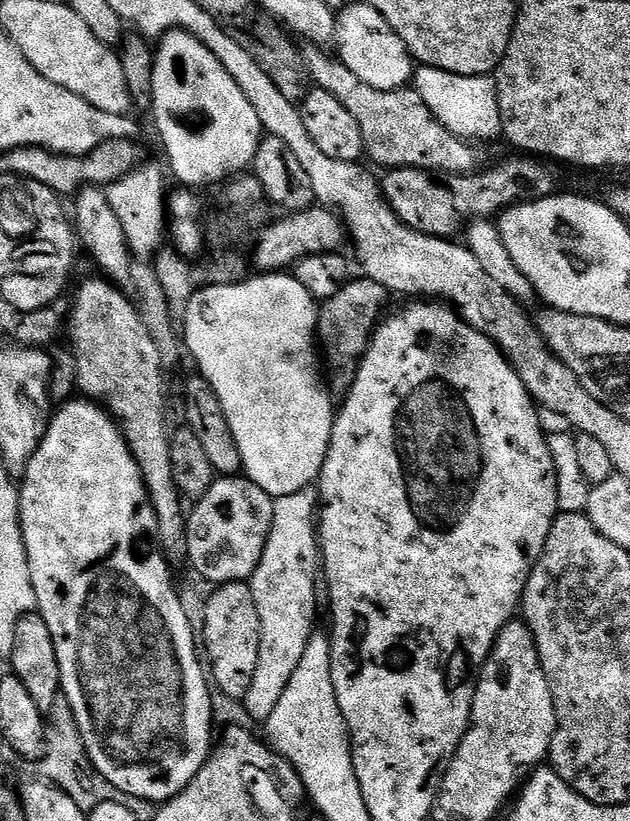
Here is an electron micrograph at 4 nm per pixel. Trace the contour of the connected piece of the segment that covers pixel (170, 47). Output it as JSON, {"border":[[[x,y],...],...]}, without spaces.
{"border":[[[177,30],[166,33],[160,37],[154,51],[154,102],[150,115],[156,119],[156,132],[164,143],[170,172],[172,167],[173,174],[184,183],[181,185],[201,190],[207,184],[216,184],[219,180],[231,181],[245,170],[251,169],[262,139],[262,129],[258,114],[254,114],[254,106],[246,102],[242,86],[238,86],[238,82],[230,78],[230,70],[226,70],[226,66],[218,62],[216,55],[189,32]]]}

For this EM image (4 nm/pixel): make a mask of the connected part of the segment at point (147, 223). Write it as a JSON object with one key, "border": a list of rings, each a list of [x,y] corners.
{"border":[[[141,163],[133,172],[106,188],[110,206],[114,206],[114,214],[118,214],[118,222],[122,222],[122,230],[126,230],[128,245],[136,258],[148,258],[144,256],[154,255],[163,246],[164,240],[166,244],[165,169],[161,168],[156,164]]]}

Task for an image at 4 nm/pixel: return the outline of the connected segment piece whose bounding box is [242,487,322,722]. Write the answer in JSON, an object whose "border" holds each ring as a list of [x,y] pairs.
{"border":[[[303,488],[298,494],[275,497],[270,534],[250,581],[254,606],[258,606],[258,618],[262,622],[258,670],[254,670],[254,682],[250,682],[250,690],[242,701],[252,720],[263,722],[274,714],[286,682],[294,678],[298,662],[309,655],[308,643],[316,624],[316,576],[318,580],[321,568],[317,489]]]}

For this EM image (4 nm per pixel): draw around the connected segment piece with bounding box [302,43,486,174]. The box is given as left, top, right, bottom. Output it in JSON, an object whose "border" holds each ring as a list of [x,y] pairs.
{"border":[[[305,43],[302,51],[311,83],[326,90],[326,94],[334,94],[334,98],[338,98],[338,102],[350,110],[354,122],[358,122],[367,159],[372,159],[373,165],[381,164],[384,170],[424,168],[427,172],[457,174],[471,174],[485,167],[484,152],[480,149],[483,147],[450,134],[450,130],[446,130],[446,126],[442,126],[442,122],[430,114],[430,106],[422,102],[415,87],[374,90],[374,86],[366,86],[362,78],[357,78],[340,59],[321,45]]]}

